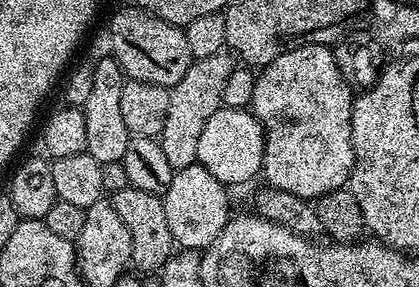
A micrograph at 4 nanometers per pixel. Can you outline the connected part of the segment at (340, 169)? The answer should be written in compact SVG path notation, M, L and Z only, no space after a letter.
M305 43L303 46L281 53L268 67L258 72L253 89L250 110L263 127L262 178L266 186L285 190L297 197L316 201L323 195L346 188L351 181L355 164L355 150L351 136L352 88L343 80L337 69L335 52L322 43Z

